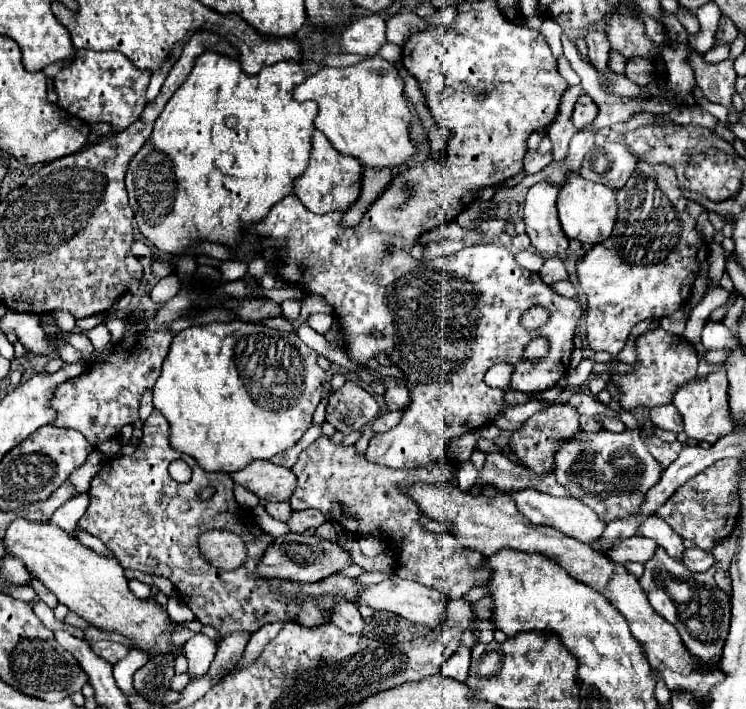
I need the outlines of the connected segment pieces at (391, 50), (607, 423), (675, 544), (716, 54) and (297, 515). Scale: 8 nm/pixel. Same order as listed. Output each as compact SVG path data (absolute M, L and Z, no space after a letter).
M386 42L378 53L382 58L394 64L401 59L402 48L396 44Z
M598 416L598 420L604 424L604 428L606 430L610 430L610 432L622 432L622 430L626 430L626 426L624 426L624 422L620 420L620 418L608 418L608 416Z
M648 516L648 520L644 520L644 524L640 524L640 536L652 538L656 540L656 544L660 548L666 550L668 556L682 560L686 546L684 546L684 538L680 534L676 534L664 520L660 520L658 516Z
M720 44L720 46L714 46L706 56L704 56L704 60L706 62L722 62L722 60L726 60L728 58L728 52L730 52L730 44Z
M302 510L302 512L294 512L292 518L286 522L290 526L292 532L304 532L308 528L318 528L320 524L324 524L328 518L322 512L316 510Z

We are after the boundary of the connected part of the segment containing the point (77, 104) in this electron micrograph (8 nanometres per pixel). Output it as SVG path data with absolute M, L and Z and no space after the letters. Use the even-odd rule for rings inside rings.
M78 50L76 60L58 72L54 78L58 106L88 124L106 122L114 132L122 132L126 126L134 124L146 106L146 88L150 82L150 72L134 68L134 64L120 52L94 52Z

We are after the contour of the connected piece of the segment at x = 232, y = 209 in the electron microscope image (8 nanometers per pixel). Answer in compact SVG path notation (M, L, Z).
M204 52L198 56L188 80L168 100L154 122L154 130L126 172L126 190L140 234L160 252L170 254L181 284L196 272L196 256L190 250L200 242L238 246L250 226L266 218L270 208L292 194L296 176L302 176L310 160L314 118L318 104L296 102L292 90L302 84L306 70L302 62L278 62L262 68L256 76L242 74L238 60Z

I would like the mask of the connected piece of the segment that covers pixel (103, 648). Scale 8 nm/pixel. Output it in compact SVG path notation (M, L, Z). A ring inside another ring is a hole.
M104 640L92 644L92 650L94 650L98 656L102 656L106 662L110 662L110 664L116 664L118 660L122 660L122 658L130 652L130 648L124 646L124 644L104 642Z

